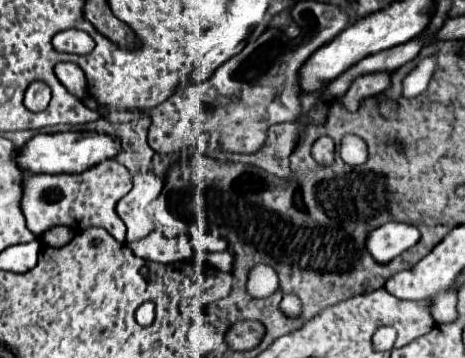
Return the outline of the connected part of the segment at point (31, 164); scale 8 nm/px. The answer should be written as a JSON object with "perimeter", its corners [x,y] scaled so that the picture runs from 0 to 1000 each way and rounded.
{"perimeter":[[[120,369],[120,374],[77,374],[52,419],[39,419],[43,469],[69,486],[163,486],[198,464],[211,464],[224,447],[249,441],[267,419],[262,397],[245,380],[215,369]]]}

